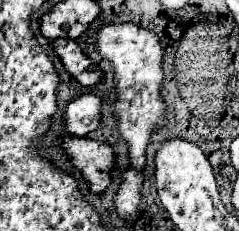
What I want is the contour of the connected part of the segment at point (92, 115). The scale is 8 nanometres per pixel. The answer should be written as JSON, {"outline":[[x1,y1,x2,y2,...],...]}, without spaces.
{"outline":[[79,94,75,96,65,110,63,126,67,132,75,136,85,136,99,126,99,110,101,100,95,94]]}

